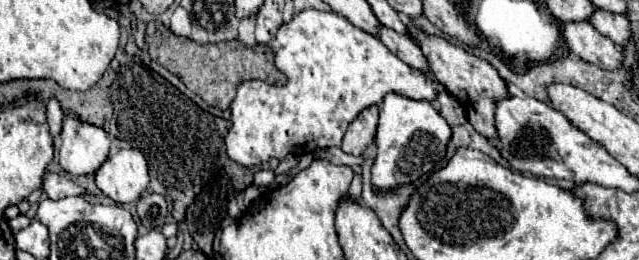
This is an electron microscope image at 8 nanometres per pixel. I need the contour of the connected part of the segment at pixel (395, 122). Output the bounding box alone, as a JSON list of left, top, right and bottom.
[372,94,452,192]

